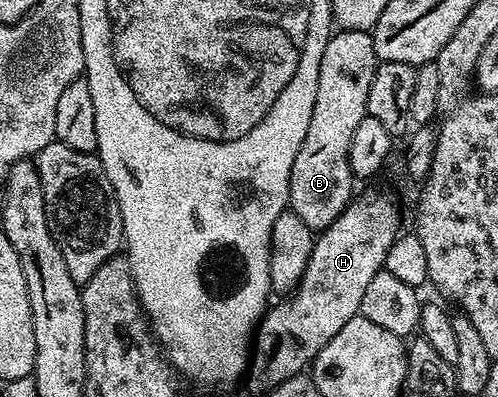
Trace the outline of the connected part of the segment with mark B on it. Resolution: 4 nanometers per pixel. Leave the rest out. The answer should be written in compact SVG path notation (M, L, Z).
M342 30L331 35L328 44L324 48L324 56L320 56L320 80L316 80L316 104L312 104L312 124L308 124L308 136L304 136L304 144L300 148L300 152L296 152L296 160L292 164L290 201L288 203L289 209L294 210L296 216L300 216L300 220L304 220L304 224L308 224L308 228L315 232L326 231L346 211L347 206L352 201L352 195L355 193L353 190L354 185L356 185L356 179L350 167L350 149L352 148L352 140L356 136L356 128L360 128L360 120L368 117L366 113L366 109L368 108L368 88L372 88L372 76L376 72L378 63L374 37L369 31L365 30Z

